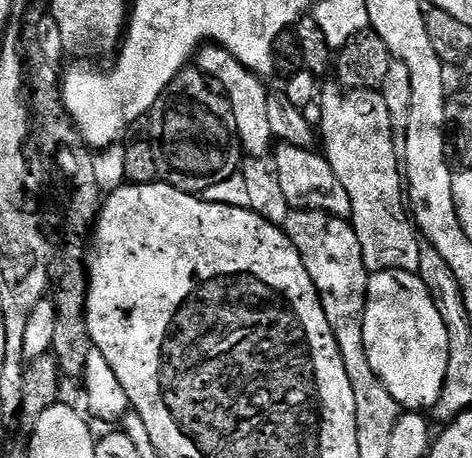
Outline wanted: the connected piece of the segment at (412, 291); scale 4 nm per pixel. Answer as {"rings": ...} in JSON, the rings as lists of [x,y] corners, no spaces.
{"rings":[[[394,270],[376,272],[364,300],[361,332],[365,349],[387,393],[409,413],[436,408],[451,360],[447,325],[433,298],[434,292],[419,274]]]}

